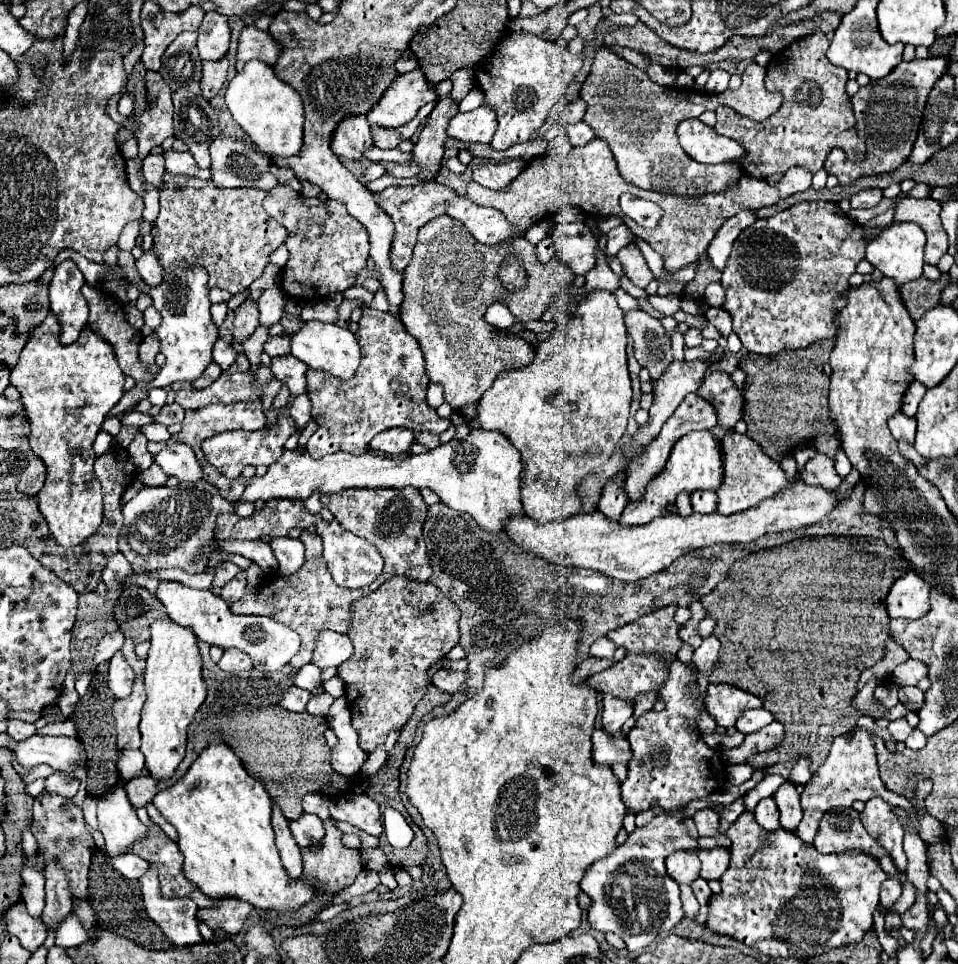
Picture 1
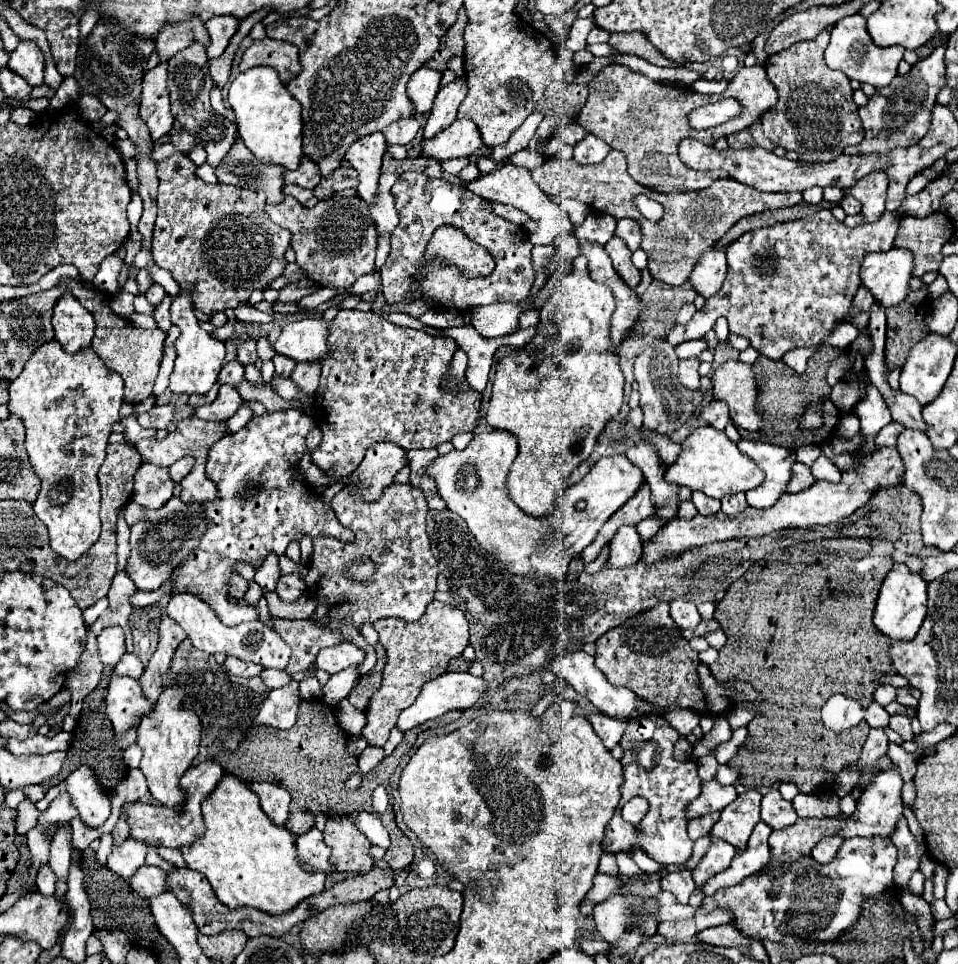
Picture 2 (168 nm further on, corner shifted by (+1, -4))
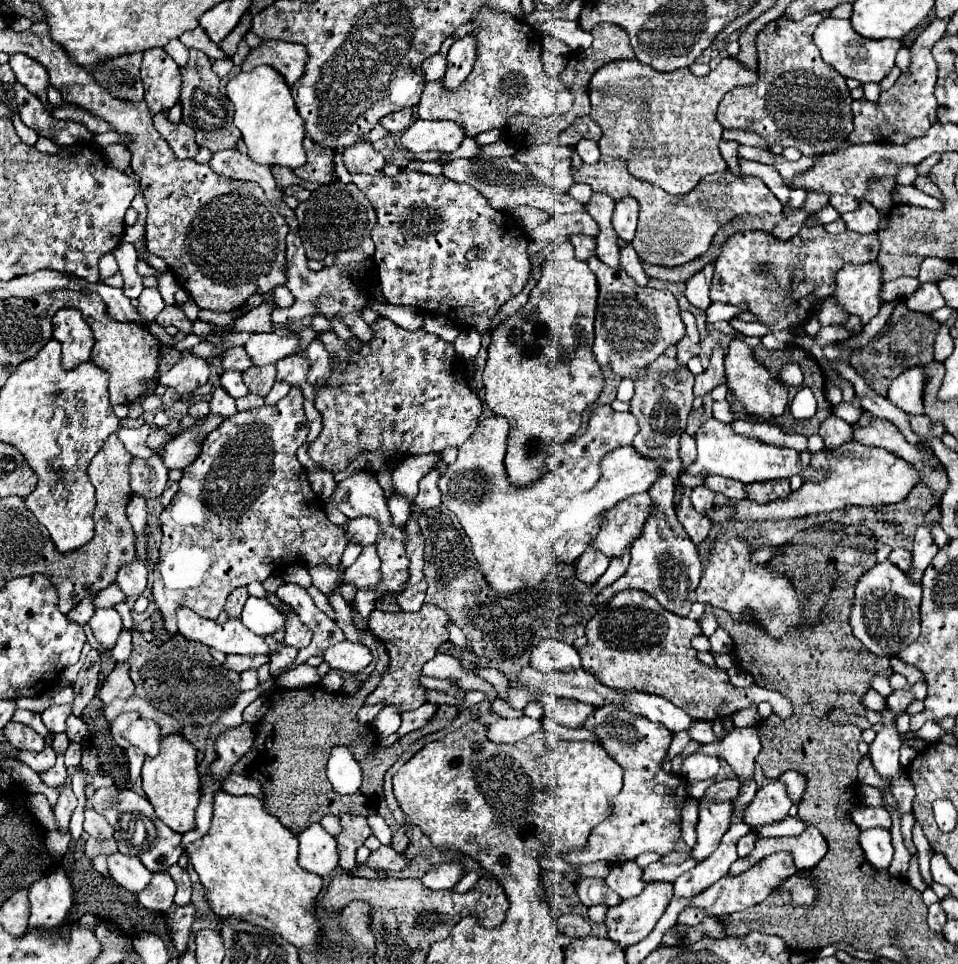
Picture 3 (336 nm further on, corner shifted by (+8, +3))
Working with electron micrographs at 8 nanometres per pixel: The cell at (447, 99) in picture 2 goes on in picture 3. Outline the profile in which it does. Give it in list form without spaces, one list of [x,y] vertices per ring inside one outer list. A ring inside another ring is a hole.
[[[466,35],[464,39],[454,41],[454,45],[448,51],[448,69],[442,77],[442,87],[446,91],[456,91],[464,79],[470,75],[474,59],[476,59],[476,43]]]

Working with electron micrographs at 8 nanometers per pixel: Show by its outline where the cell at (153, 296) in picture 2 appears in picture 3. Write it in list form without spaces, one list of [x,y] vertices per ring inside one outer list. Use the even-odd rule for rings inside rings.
[[[146,287],[142,291],[142,295],[138,297],[138,313],[146,319],[146,321],[154,321],[156,315],[164,309],[164,301],[158,293],[156,287]]]

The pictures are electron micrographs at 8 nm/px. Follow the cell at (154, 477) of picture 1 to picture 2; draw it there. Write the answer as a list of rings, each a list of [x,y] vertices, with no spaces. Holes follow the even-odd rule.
[[[141,464],[135,472],[133,502],[145,508],[161,508],[173,496],[173,480],[167,468],[155,464]]]

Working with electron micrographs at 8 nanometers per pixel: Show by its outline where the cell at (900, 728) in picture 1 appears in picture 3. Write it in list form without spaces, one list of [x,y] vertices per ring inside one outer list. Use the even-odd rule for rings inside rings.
[[[906,687],[906,689],[900,689],[900,691],[894,691],[886,703],[888,703],[888,711],[892,711],[894,715],[902,715],[906,711],[906,707],[914,701],[914,695],[912,691]]]

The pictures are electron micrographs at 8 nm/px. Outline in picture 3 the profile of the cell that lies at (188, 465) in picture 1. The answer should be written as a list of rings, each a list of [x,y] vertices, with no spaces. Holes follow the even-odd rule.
[[[206,417],[202,423],[194,425],[190,431],[174,437],[162,453],[162,461],[166,469],[186,469],[200,453],[200,443],[204,437],[216,429],[224,419],[220,417]]]

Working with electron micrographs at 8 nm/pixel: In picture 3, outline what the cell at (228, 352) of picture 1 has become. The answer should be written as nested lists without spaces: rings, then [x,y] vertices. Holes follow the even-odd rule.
[[[224,371],[220,375],[220,383],[234,399],[248,395],[248,387],[242,383],[242,373],[240,371],[238,373],[236,371]]]

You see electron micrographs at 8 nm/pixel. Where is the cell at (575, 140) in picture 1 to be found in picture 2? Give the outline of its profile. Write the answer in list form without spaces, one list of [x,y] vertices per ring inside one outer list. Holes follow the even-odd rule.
[[[589,134],[583,142],[579,142],[579,146],[575,146],[575,160],[579,164],[599,164],[609,152],[611,148],[601,138]]]

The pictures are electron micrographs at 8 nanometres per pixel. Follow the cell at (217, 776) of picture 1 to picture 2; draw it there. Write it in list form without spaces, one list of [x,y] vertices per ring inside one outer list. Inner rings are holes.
[[[223,776],[217,790],[203,802],[203,820],[205,820],[205,836],[193,842],[191,846],[183,848],[183,858],[187,862],[187,868],[197,870],[205,874],[209,884],[213,886],[217,898],[231,910],[237,908],[255,908],[265,914],[285,914],[287,910],[293,910],[301,900],[321,894],[325,876],[321,870],[307,872],[303,864],[297,860],[297,848],[295,848],[295,836],[283,826],[275,826],[269,816],[261,810],[259,798],[253,790],[247,788],[245,782],[239,782],[235,776]]]

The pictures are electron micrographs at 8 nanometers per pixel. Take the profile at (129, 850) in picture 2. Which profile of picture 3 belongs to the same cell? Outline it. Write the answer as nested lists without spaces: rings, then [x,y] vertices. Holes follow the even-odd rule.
[[[120,851],[108,855],[108,869],[112,879],[132,893],[140,893],[152,879],[152,873],[136,857],[128,857]]]

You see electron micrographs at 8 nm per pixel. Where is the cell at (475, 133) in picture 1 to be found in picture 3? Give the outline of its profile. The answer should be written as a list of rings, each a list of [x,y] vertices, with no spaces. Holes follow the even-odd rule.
[[[418,119],[402,133],[400,141],[402,141],[402,147],[408,149],[410,153],[422,153],[422,151],[430,151],[430,149],[452,153],[460,147],[464,137],[466,137],[464,129],[452,121],[422,121],[422,119]]]

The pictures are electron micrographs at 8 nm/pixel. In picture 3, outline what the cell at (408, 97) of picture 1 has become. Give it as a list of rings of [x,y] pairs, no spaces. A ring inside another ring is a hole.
[[[440,53],[428,57],[428,59],[422,63],[422,71],[424,71],[426,83],[432,83],[432,81],[442,79],[442,77],[444,77],[444,71],[446,71],[446,57],[442,57]]]

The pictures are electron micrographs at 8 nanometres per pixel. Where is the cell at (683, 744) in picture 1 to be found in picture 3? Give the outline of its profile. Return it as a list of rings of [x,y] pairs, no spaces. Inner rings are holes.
[[[616,705],[596,707],[584,727],[600,737],[602,747],[624,769],[624,787],[616,795],[614,809],[608,819],[592,829],[588,845],[582,851],[564,853],[562,859],[568,863],[594,863],[600,859],[624,863],[648,851],[656,851],[660,855],[672,853],[676,843],[682,839],[680,823],[686,801],[686,781],[680,775],[676,777],[674,773],[666,773],[660,765],[672,741],[672,733],[662,723],[630,715]]]

